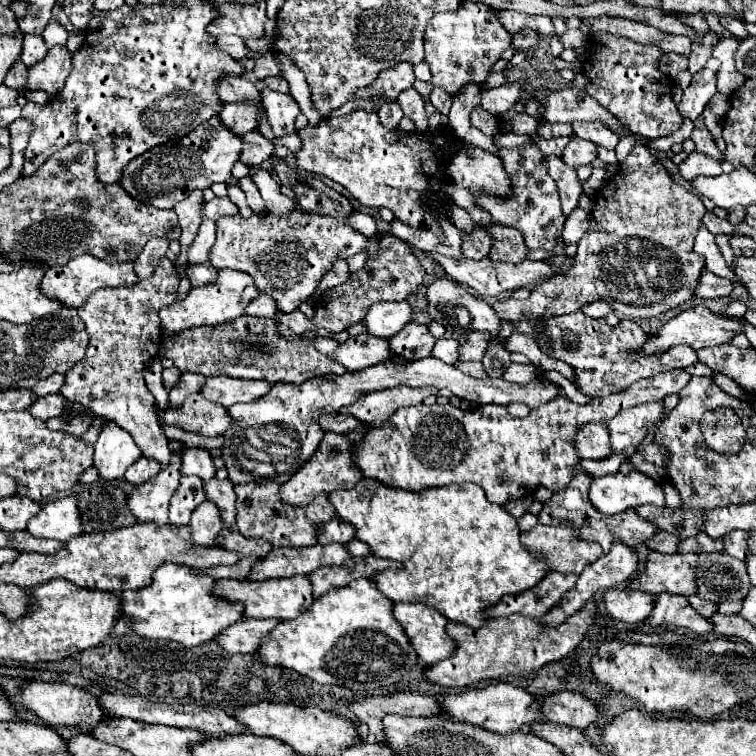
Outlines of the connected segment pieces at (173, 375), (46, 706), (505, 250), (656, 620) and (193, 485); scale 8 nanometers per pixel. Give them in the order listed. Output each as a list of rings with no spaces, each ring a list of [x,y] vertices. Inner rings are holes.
[[[171,366],[171,368],[163,370],[163,386],[165,386],[167,390],[171,390],[171,386],[173,386],[179,378],[181,378],[181,370],[179,370],[179,368]]]
[[[27,682],[21,686],[19,696],[21,704],[47,726],[95,726],[107,718],[97,704],[97,696],[65,682]]]
[[[485,224],[483,228],[493,238],[491,250],[489,250],[489,258],[491,260],[513,262],[513,264],[525,260],[525,254],[529,250],[527,250],[527,246],[525,246],[519,230],[507,228],[507,226],[499,226],[499,224]]]
[[[659,594],[655,610],[649,616],[649,624],[651,626],[659,626],[659,624],[683,626],[683,628],[689,628],[697,634],[711,632],[711,620],[703,618],[687,602],[687,598],[679,596],[679,594]]]
[[[183,476],[177,492],[171,498],[169,522],[171,524],[189,524],[193,510],[205,500],[203,480],[199,476]]]

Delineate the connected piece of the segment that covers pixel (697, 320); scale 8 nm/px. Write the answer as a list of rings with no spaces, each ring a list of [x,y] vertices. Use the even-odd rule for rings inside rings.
[[[693,306],[693,308],[687,308],[683,310],[681,314],[677,314],[675,318],[671,318],[669,322],[665,322],[661,326],[659,332],[655,334],[649,334],[647,336],[647,342],[643,346],[639,346],[639,350],[635,350],[633,354],[639,356],[639,354],[659,354],[659,352],[667,352],[669,348],[673,346],[679,346],[679,344],[687,344],[695,350],[699,348],[705,348],[705,346],[719,346],[719,344],[727,344],[731,342],[731,336],[735,332],[743,332],[743,328],[733,322],[733,320],[727,320],[727,318],[719,318],[717,314],[713,314],[707,306]]]

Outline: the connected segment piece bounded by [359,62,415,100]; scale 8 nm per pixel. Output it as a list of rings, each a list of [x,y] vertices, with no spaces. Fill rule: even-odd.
[[[399,62],[399,66],[393,66],[391,70],[383,70],[377,80],[359,90],[361,98],[373,96],[373,94],[385,94],[391,100],[397,100],[397,94],[401,90],[411,88],[415,82],[415,74],[413,74],[413,64],[411,62]]]

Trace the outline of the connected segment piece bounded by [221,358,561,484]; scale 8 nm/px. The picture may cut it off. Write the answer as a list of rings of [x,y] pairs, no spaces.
[[[421,358],[413,360],[409,364],[375,364],[361,372],[347,372],[343,376],[321,376],[321,378],[309,378],[301,384],[273,384],[269,394],[247,402],[247,404],[233,404],[227,408],[233,422],[225,430],[225,446],[221,448],[223,460],[227,464],[227,472],[233,484],[243,482],[257,482],[259,480],[277,480],[279,484],[285,484],[303,464],[315,454],[319,448],[319,442],[323,438],[323,428],[319,426],[319,418],[323,414],[335,414],[343,406],[355,402],[367,392],[375,390],[387,390],[393,386],[435,386],[435,388],[447,388],[453,394],[461,396],[463,400],[469,400],[475,406],[485,404],[503,404],[509,402],[525,402],[529,408],[547,404],[555,400],[555,396],[561,396],[561,386],[549,380],[535,378],[529,384],[513,384],[503,378],[471,378],[463,374],[461,370],[455,370],[455,366],[441,362],[439,358]]]

